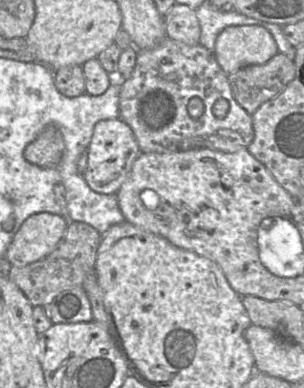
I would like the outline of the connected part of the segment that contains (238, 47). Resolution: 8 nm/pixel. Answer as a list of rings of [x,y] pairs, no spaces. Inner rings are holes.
[[[230,26],[217,37],[213,54],[227,73],[266,63],[278,54],[273,36],[257,26]]]

